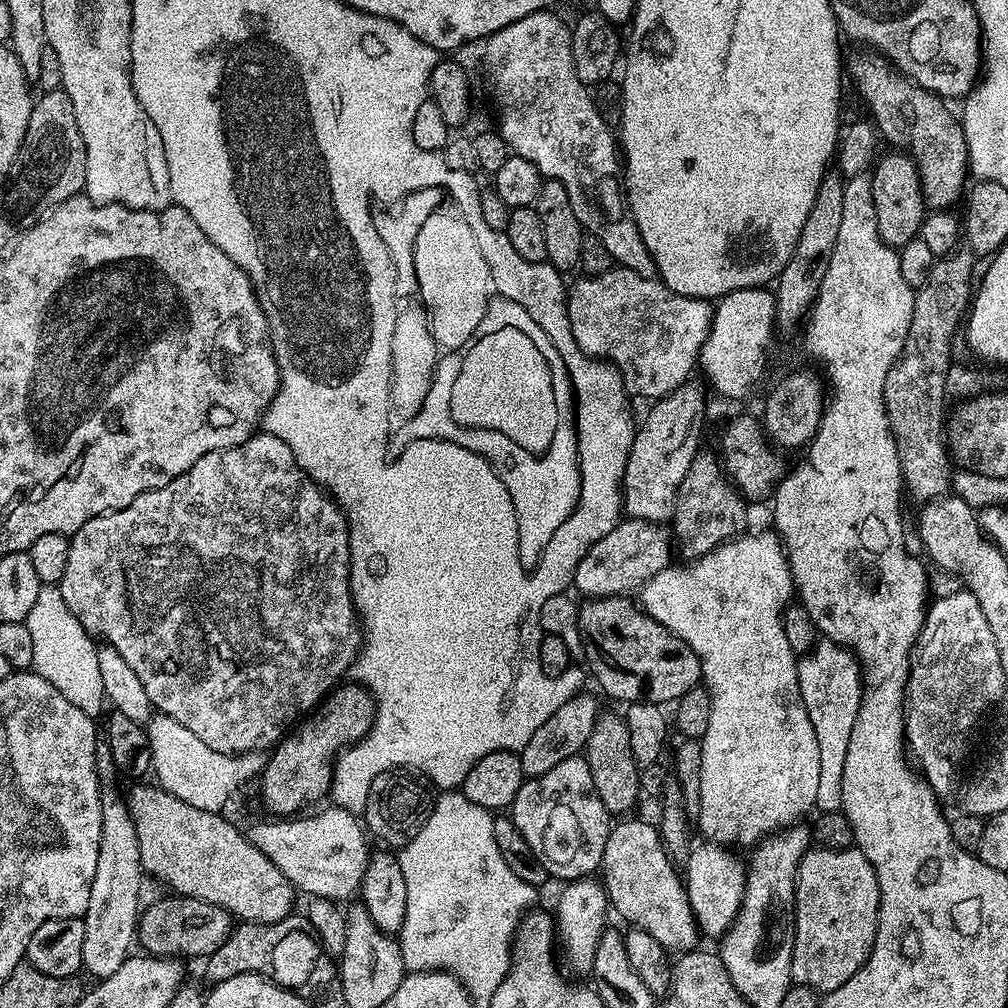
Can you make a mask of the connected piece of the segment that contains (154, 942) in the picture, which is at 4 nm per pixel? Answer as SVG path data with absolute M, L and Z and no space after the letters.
M168 894L165 900L156 900L146 908L139 913L138 944L149 956L213 956L218 946L228 941L234 927L234 917L227 909L189 896Z

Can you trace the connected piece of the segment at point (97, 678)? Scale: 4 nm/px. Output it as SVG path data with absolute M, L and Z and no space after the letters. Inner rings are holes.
M42 586L38 590L38 598L30 610L26 623L30 630L30 639L34 641L32 668L36 675L46 678L46 682L50 682L50 686L54 686L58 690L58 694L62 694L62 698L66 698L66 702L78 706L78 710L82 710L82 714L93 718L99 717L100 707L105 707L106 701L102 686L102 673L98 671L98 654L96 653L98 644L93 637L89 636L88 631L82 626L82 622L78 622L78 618L74 618L74 614L70 614L70 606L66 606L66 598L62 598L59 587ZM72 688L76 692L80 692L84 688L84 696L72 693Z

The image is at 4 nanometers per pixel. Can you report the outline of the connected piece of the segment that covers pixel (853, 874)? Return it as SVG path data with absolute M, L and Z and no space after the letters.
M819 846L809 847L796 871L796 941L794 942L794 954L792 955L793 981L796 984L804 984L807 988L814 988L820 994L838 990L838 986L842 986L842 982L850 982L850 978L854 978L854 974L858 974L858 970L868 961L868 956L871 954L872 947L876 941L879 917L880 887L878 886L878 877L876 877L876 868L866 858L866 854L855 846L838 849Z

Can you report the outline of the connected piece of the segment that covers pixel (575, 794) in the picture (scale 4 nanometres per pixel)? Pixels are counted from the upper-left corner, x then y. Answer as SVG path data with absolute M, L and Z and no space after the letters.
M583 755L566 758L546 774L525 779L510 805L510 815L522 838L530 842L530 850L538 854L538 862L546 866L549 877L557 876L561 882L581 880L603 865L610 813L595 790Z

